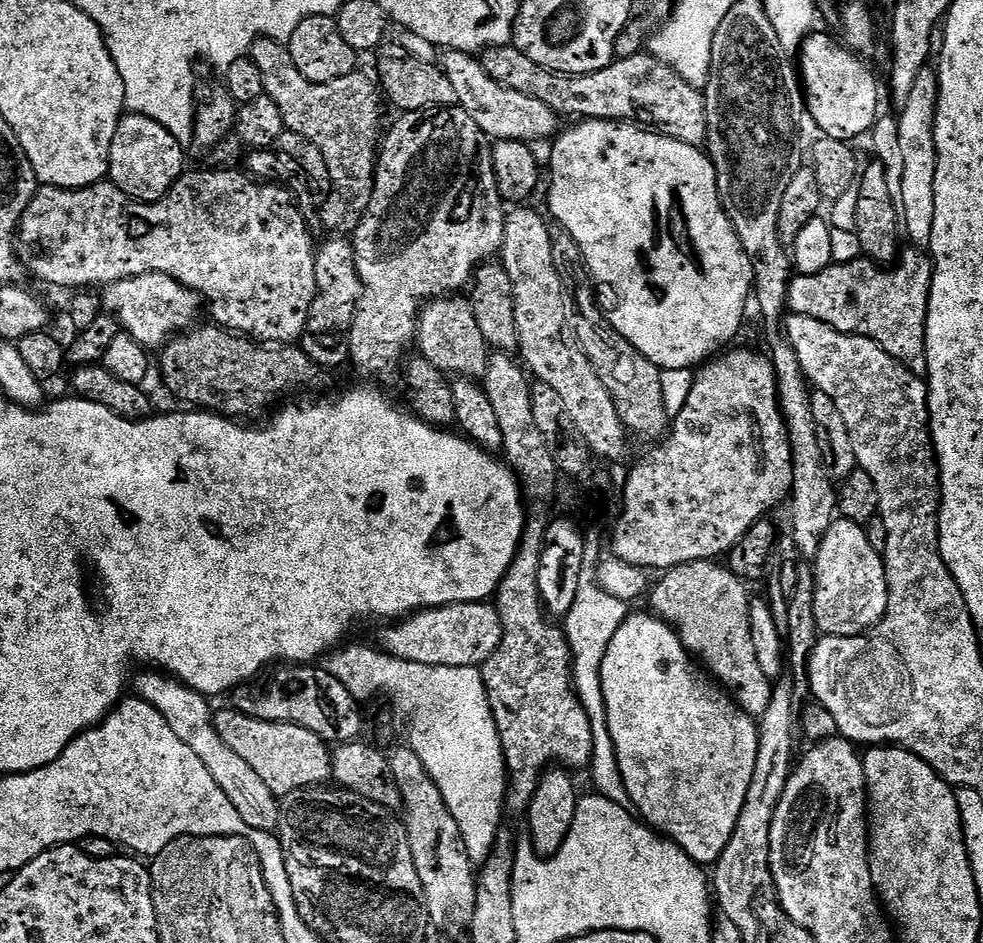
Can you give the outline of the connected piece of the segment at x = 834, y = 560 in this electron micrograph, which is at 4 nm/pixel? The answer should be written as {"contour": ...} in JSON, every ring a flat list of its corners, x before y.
{"contour":[[836,518,820,543,814,561,814,618,825,636,858,636,873,628,886,614,888,583,884,558,870,546,864,530,863,524]]}

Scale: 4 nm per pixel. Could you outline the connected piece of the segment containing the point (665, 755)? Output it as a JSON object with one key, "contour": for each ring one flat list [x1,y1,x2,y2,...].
{"contour":[[647,611,644,612,638,613,637,616,634,614,626,616,621,626,618,627,617,633,610,640,605,657,602,658,601,686,605,700,605,718,608,723,609,736,613,740,613,748,616,751,617,766,621,772,622,782,628,788,635,811,657,833,663,834,672,843,678,845,690,859,695,860,701,866,712,866,722,854,722,850,726,850,734,834,738,814,742,814,742,806,746,802,746,790,750,790,750,778,754,778,754,762,758,762,760,730,757,721,748,713,743,712,736,705,736,701,719,684,710,679,707,671,697,667,693,657,689,656,687,650,682,646,675,630,665,620,660,620]]}

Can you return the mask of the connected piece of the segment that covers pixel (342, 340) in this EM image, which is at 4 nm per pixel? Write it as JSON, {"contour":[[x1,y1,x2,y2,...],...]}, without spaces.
{"contour":[[328,239,332,240,328,240,324,245,316,248,316,265,314,266,316,297,310,306,304,334,298,341,299,347,304,349,304,353,325,370,336,368,339,364,347,365,349,363,348,336,352,333,356,304,364,289,358,278,351,239]]}

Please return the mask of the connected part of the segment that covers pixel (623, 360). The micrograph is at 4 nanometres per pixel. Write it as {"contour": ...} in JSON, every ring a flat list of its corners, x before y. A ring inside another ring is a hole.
{"contour":[[580,288,574,292,574,331,576,342,586,354,590,366,594,366,594,374,606,386,610,398,614,402,614,410,618,410,618,418,622,418,625,428,633,437,641,436,644,440,660,442,670,431,670,414,664,408,664,395,660,385,661,369,650,362,618,330,612,328,607,315,592,301,592,296,586,289]]}

